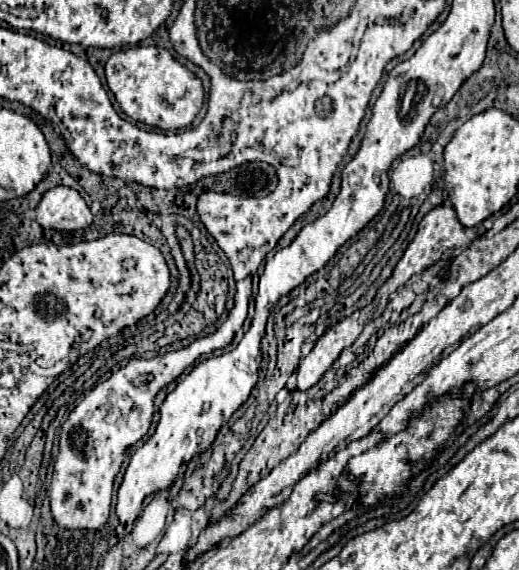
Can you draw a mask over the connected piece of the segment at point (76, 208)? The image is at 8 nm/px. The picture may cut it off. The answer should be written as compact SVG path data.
M63 185L49 189L39 201L35 213L37 213L37 223L41 227L57 231L85 229L93 221L93 215L85 205L83 197L75 189Z

